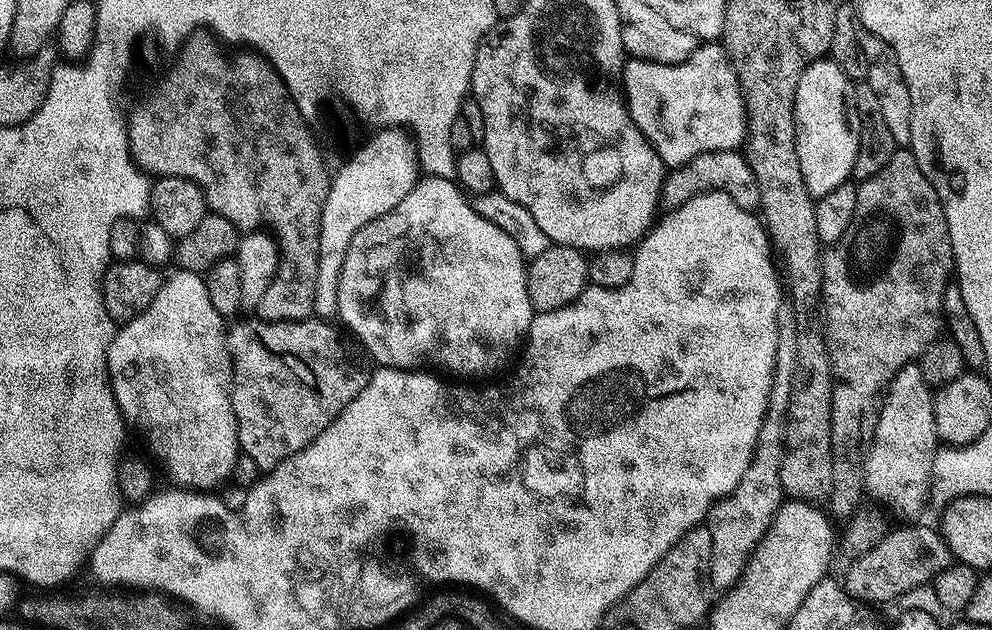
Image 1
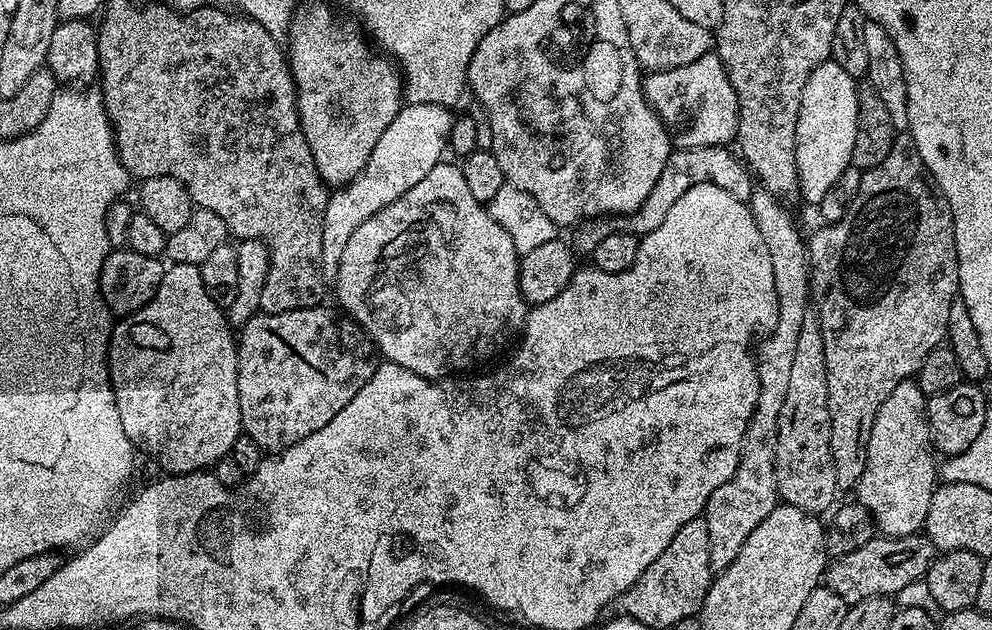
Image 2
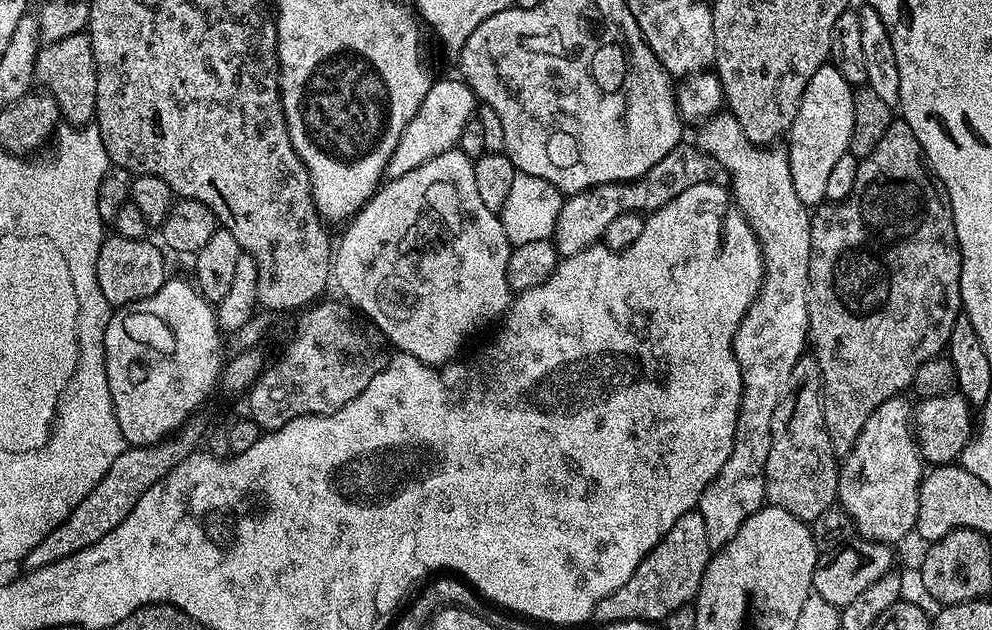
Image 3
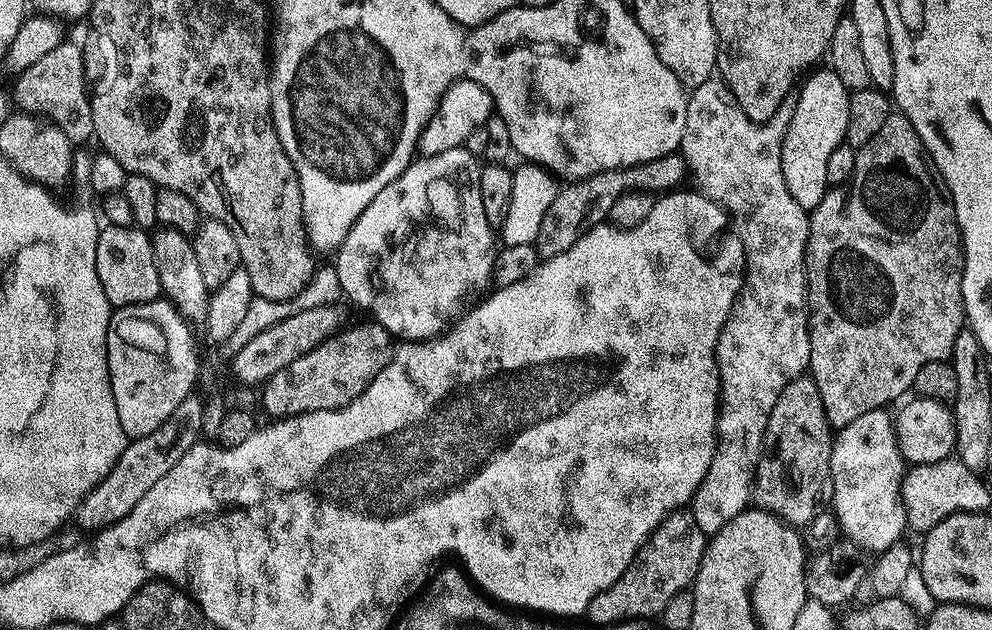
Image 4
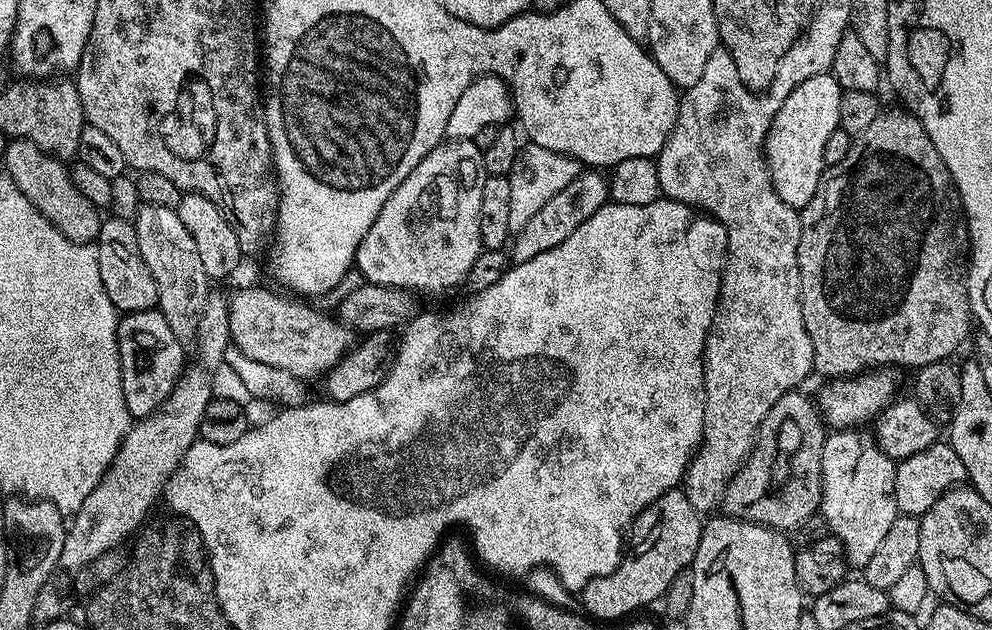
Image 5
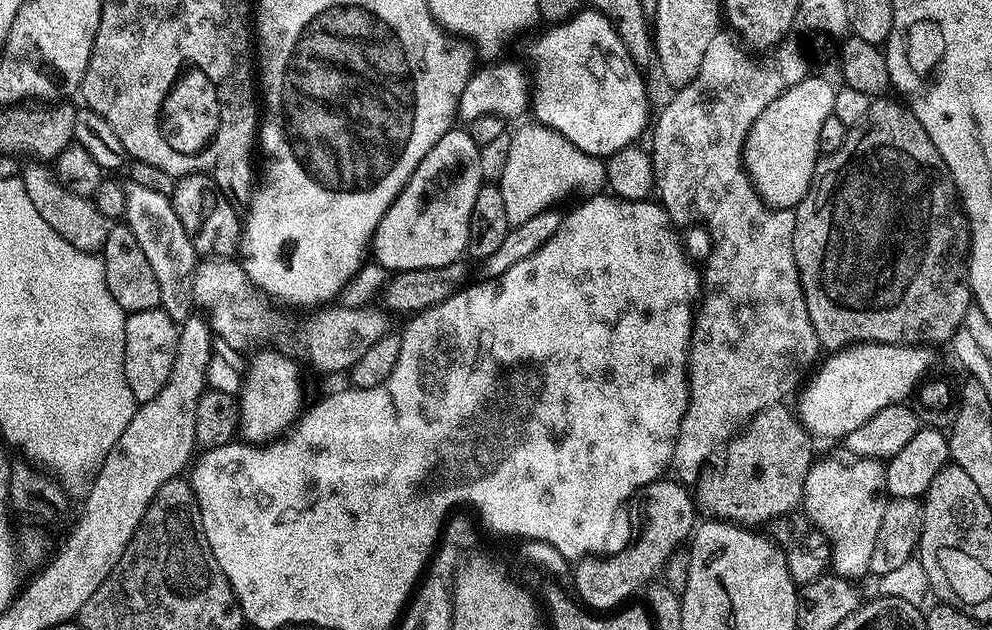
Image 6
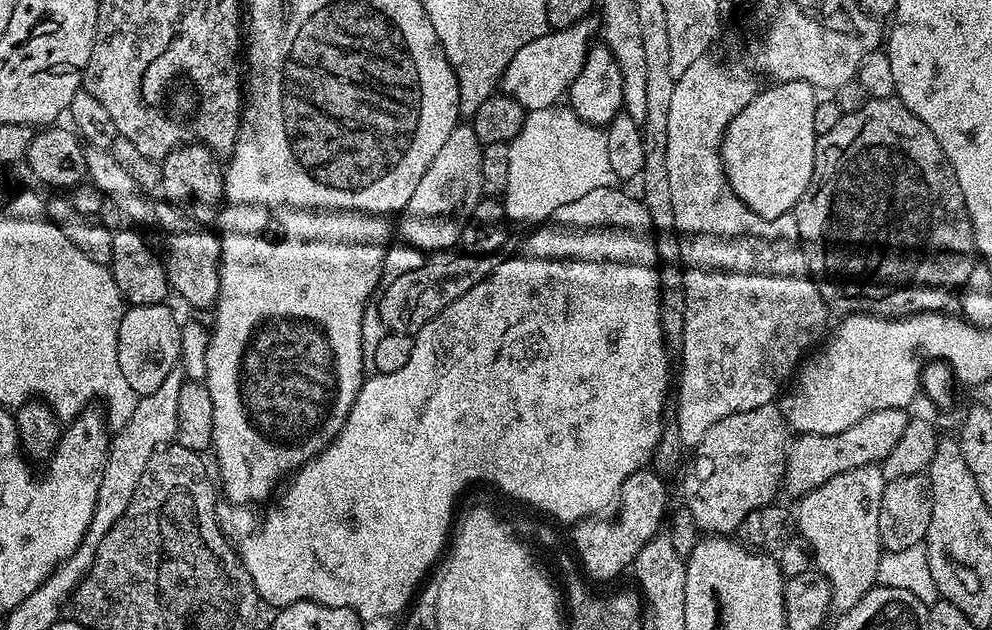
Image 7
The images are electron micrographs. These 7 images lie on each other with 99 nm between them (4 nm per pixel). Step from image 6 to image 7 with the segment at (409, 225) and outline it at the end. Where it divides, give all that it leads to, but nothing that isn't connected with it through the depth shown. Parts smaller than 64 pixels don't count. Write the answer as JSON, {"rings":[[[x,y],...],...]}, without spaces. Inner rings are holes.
{"rings":[[[461,122],[450,134],[450,138],[442,142],[442,150],[438,150],[438,155],[434,157],[434,162],[430,162],[426,174],[422,174],[422,182],[418,182],[418,186],[414,186],[414,194],[410,194],[410,202],[398,220],[398,232],[400,228],[404,235],[403,243],[418,248],[425,254],[440,254],[455,249],[460,242],[464,221],[480,199],[482,145],[478,134],[474,134],[471,123]]]}

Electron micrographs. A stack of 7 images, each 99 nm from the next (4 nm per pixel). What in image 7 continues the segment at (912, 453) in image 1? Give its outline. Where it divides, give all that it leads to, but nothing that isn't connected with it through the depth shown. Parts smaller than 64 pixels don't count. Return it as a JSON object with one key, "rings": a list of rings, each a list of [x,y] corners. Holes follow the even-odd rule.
{"rings":[[[880,464],[858,466],[822,482],[799,497],[794,508],[794,524],[804,535],[815,567],[830,582],[832,607],[837,613],[850,610],[869,590],[877,587],[878,562],[882,555],[878,534],[878,506],[882,506],[885,486]]]}

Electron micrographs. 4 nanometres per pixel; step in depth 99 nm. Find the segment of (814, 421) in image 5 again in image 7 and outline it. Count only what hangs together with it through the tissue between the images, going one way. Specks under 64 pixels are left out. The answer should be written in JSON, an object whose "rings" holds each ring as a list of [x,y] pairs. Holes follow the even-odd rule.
{"rings":[[[775,403],[730,414],[706,430],[702,442],[691,449],[692,461],[684,476],[684,504],[701,533],[735,533],[750,510],[765,508],[777,499],[789,443],[790,429]]]}

